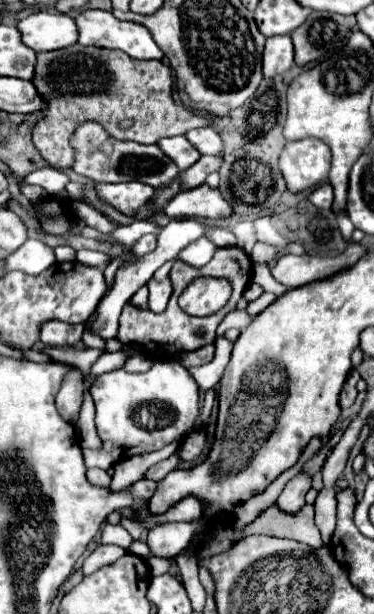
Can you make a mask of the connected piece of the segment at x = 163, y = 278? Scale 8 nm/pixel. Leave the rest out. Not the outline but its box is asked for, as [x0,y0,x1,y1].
[148,262,174,312]

